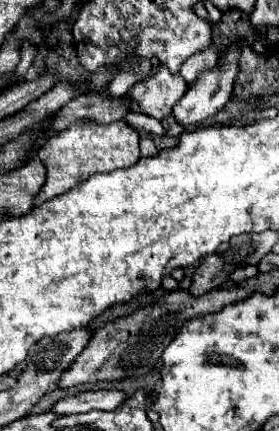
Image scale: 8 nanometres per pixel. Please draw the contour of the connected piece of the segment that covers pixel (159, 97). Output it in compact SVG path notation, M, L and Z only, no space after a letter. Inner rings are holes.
M159 66L155 76L139 80L131 86L127 92L129 110L163 120L171 116L171 108L183 92L187 92L187 82L179 74L171 76L167 68Z

